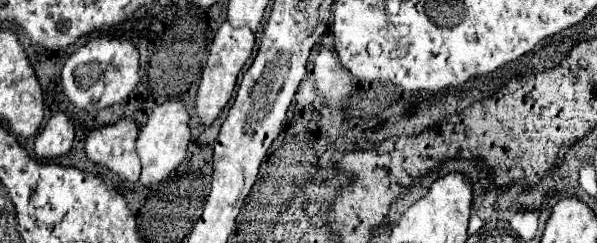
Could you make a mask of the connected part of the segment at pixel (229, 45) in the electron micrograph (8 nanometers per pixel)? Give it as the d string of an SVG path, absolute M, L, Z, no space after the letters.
M228 23L220 25L220 29L216 31L216 37L210 45L210 53L208 53L208 59L206 59L206 65L202 71L202 81L200 81L200 87L196 93L196 101L194 101L194 115L200 119L200 123L210 125L220 117L222 109L226 107L226 103L230 101L230 97L234 93L238 73L242 71L242 67L248 63L248 59L252 55L252 47L254 47L254 35L248 27L234 29Z

